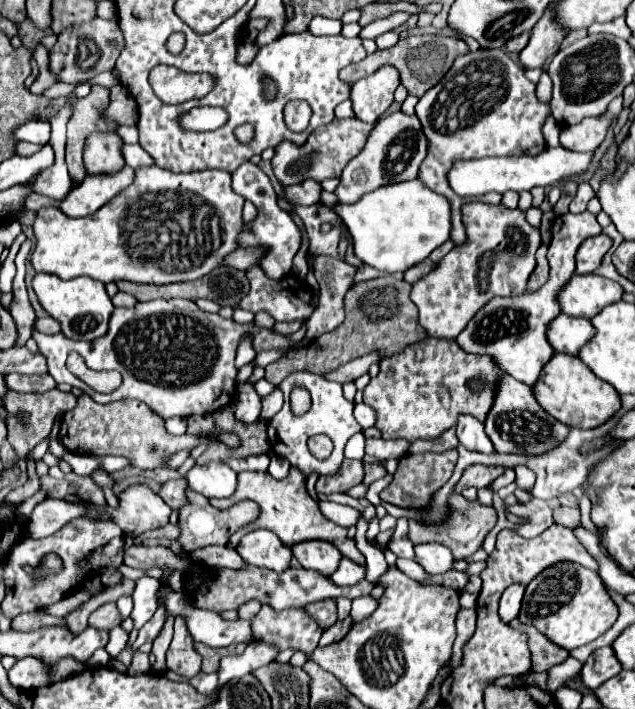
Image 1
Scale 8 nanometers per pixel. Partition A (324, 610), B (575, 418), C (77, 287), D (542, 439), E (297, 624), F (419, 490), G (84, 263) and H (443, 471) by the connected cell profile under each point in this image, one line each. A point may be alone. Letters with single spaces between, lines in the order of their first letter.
A
B
C
D
E
F H
G

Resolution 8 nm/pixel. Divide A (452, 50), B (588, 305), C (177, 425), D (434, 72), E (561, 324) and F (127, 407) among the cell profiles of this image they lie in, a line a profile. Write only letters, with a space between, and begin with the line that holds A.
A D
B
C
E
F

